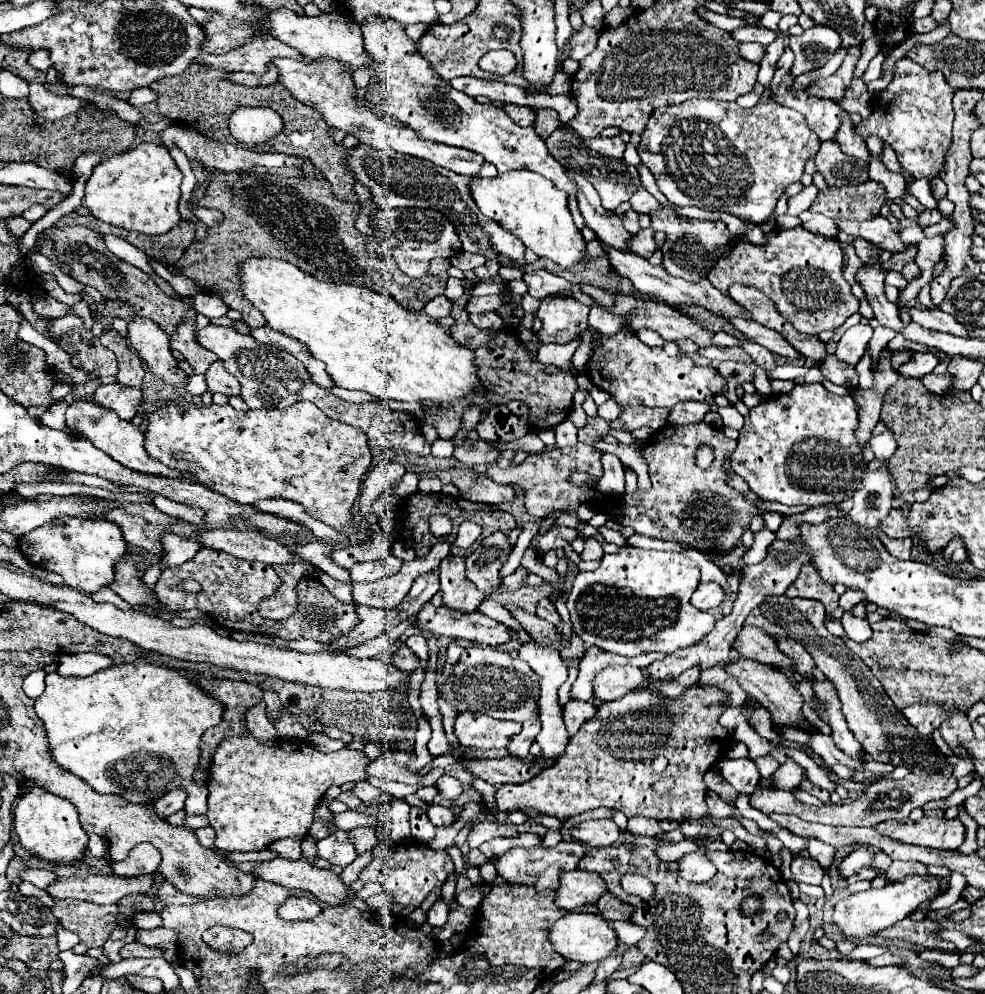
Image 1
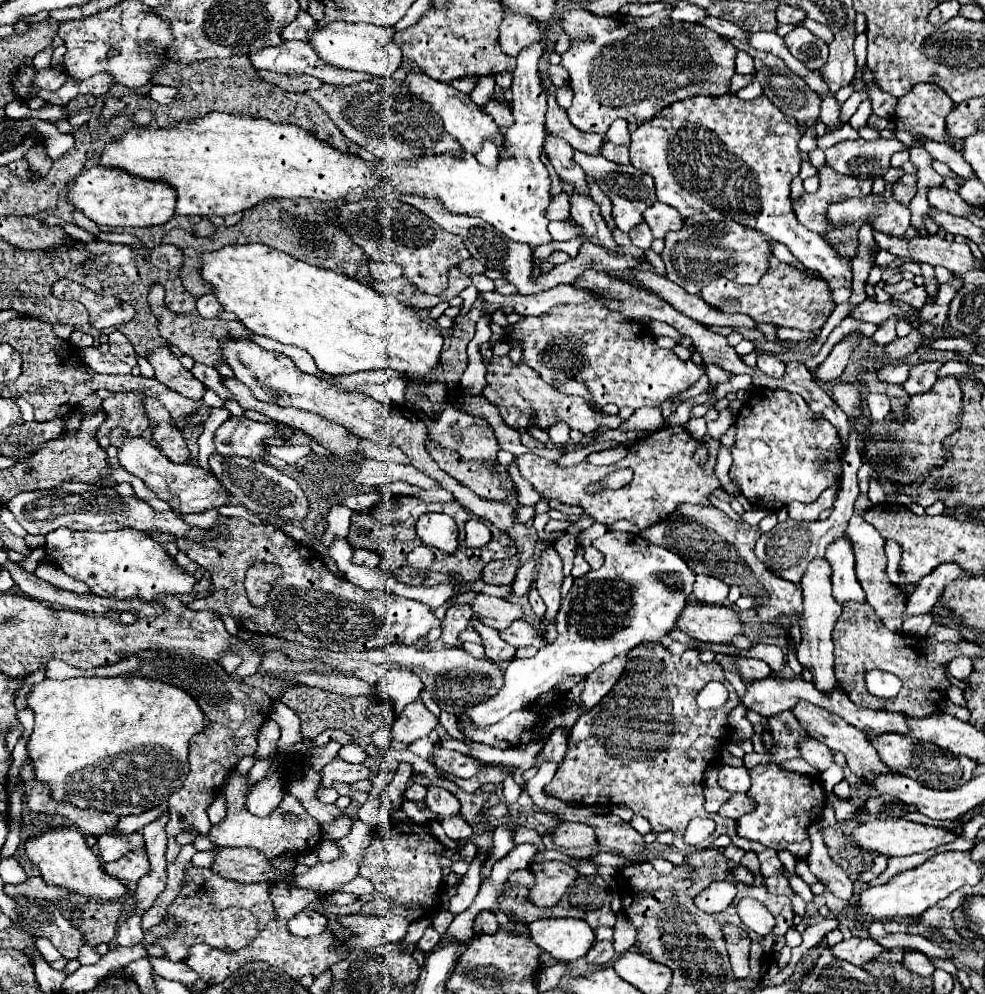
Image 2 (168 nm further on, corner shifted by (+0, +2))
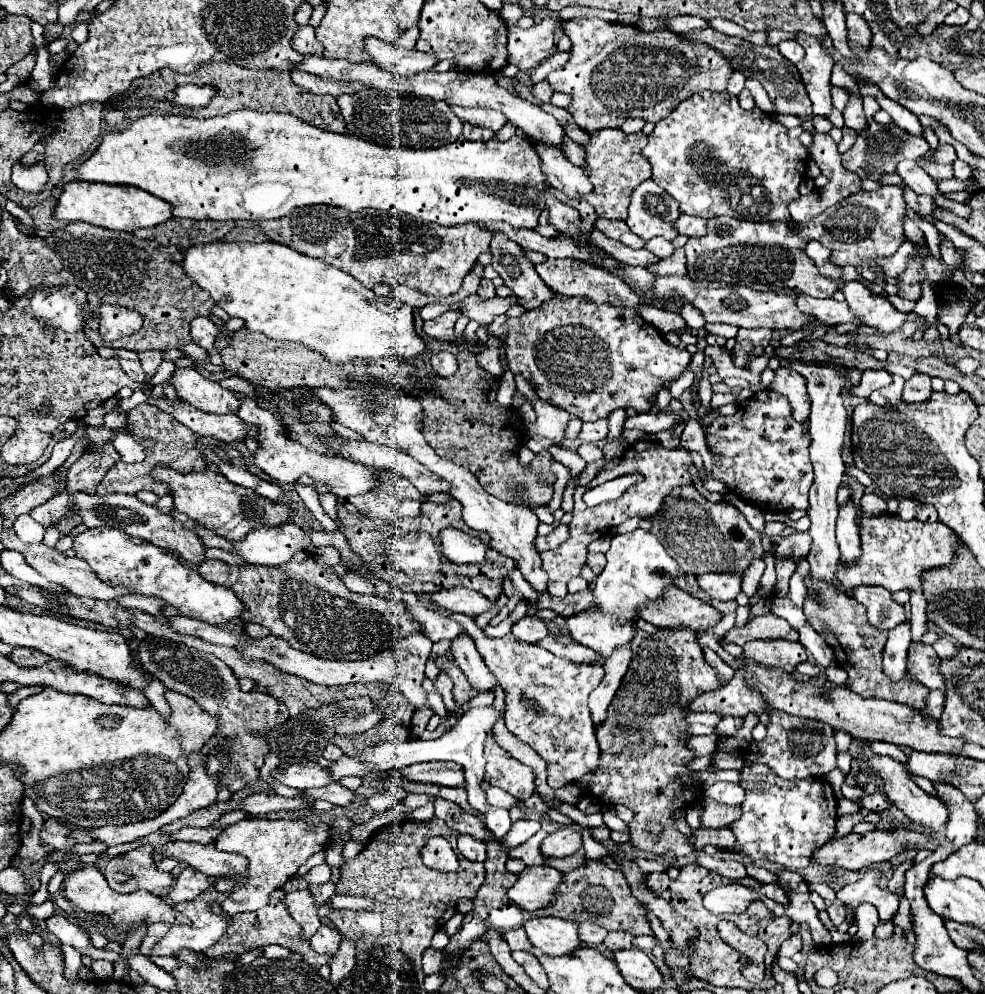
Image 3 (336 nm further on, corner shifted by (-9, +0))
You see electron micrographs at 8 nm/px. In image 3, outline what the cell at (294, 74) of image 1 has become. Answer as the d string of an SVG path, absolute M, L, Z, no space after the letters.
M363 89L353 95L339 95L337 105L347 123L351 135L369 139L381 147L411 147L411 149L431 149L443 147L459 139L461 135L461 119L451 111L451 107L443 101L389 93L379 89Z

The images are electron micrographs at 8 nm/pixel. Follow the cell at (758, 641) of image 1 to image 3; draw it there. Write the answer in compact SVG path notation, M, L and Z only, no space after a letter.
M671 587L671 591L667 591L667 603L643 607L643 611L639 611L639 617L657 627L687 627L693 633L701 635L703 631L715 627L723 615L709 603L685 593L679 587Z

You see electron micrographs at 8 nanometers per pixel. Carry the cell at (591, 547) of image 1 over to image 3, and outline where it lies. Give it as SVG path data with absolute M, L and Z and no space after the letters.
M588 553L586 563L589 563L592 571L598 576L606 565L606 557L603 553Z

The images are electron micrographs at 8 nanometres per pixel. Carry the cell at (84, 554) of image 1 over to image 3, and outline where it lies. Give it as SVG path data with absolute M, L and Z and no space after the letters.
M87 529L73 539L75 555L95 571L99 579L113 587L125 587L137 595L159 597L167 605L175 607L181 615L201 619L207 623L227 623L233 617L239 617L245 611L243 603L235 597L235 593L217 583L205 581L197 569L183 565L175 555L167 549L161 549L145 539L131 537L119 529Z

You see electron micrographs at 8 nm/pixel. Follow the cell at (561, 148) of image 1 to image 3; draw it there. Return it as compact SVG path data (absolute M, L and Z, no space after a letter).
M645 179L631 193L627 225L635 235L645 241L657 235L673 241L677 237L673 223L679 213L681 211L675 199L665 193L653 179Z

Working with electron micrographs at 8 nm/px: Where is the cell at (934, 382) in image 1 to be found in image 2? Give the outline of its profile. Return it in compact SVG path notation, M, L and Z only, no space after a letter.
M920 363L914 369L910 369L910 377L908 381L902 383L904 391L908 395L918 395L918 393L926 393L932 389L932 385L936 383L936 371L940 369L940 363Z

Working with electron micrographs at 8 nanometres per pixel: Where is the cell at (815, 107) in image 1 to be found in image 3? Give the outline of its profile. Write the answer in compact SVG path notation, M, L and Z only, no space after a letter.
M697 29L697 31L691 31L687 33L689 39L695 39L695 41L703 41L711 47L717 47L719 51L723 51L723 55L727 55L729 63L737 69L737 71L743 71L745 77L753 75L755 79L761 81L761 85L765 87L765 91L769 93L775 109L779 115L795 115L795 117L807 117L811 115L811 99L807 95L807 89L805 89L805 83L801 81L801 75L797 71L797 67L787 61L775 47L757 47L753 43L747 43L739 37L729 37L729 35L723 35L715 29Z

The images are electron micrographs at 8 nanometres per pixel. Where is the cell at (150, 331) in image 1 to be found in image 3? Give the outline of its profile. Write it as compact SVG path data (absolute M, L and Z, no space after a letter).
M177 367L169 381L179 399L207 413L235 413L235 407L239 407L239 399L235 399L233 391L201 377L193 367Z

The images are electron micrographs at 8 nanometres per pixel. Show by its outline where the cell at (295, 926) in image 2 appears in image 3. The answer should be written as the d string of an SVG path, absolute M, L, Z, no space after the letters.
M321 925L317 933L309 939L311 949L317 953L337 953L339 943L341 943L339 931L335 931L335 927L329 927L329 925Z

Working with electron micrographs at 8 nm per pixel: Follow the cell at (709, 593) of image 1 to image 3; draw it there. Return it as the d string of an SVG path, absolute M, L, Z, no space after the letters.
M707 573L707 575L699 575L697 577L699 587L717 601L731 601L741 593L741 577L739 575L715 575L715 573Z

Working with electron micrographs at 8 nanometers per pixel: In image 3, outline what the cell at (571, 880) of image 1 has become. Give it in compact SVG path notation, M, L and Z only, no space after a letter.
M537 865L527 867L519 873L517 883L507 891L509 899L525 911L537 911L555 899L555 889L563 883L563 873L549 867Z

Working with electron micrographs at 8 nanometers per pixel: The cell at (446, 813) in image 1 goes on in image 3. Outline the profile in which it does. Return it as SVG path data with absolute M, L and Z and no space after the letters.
M459 835L457 839L457 849L465 859L471 861L485 861L485 845L473 839L471 835Z

